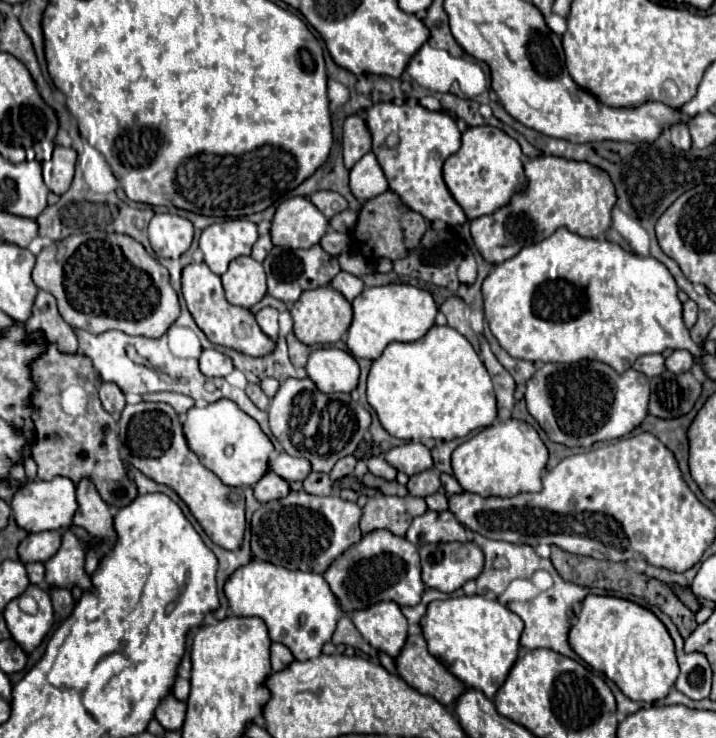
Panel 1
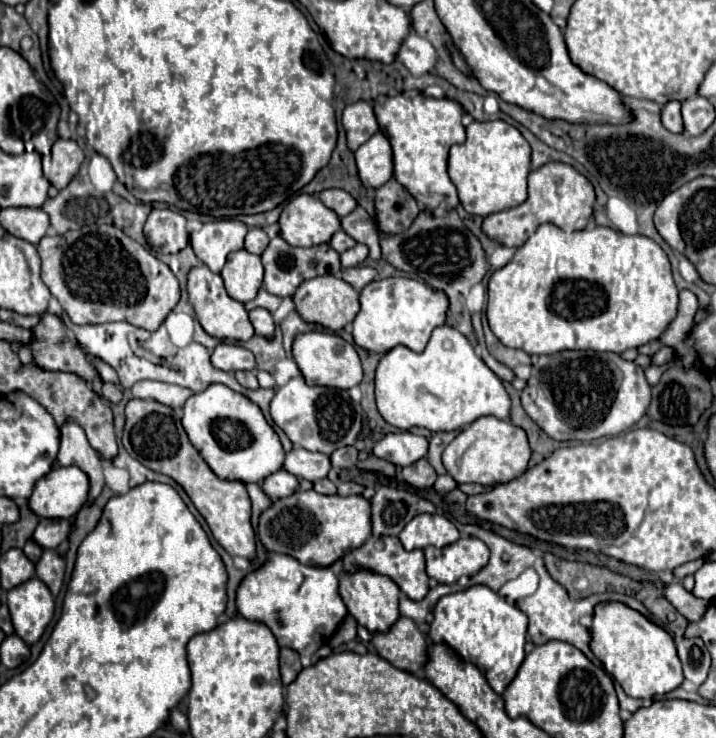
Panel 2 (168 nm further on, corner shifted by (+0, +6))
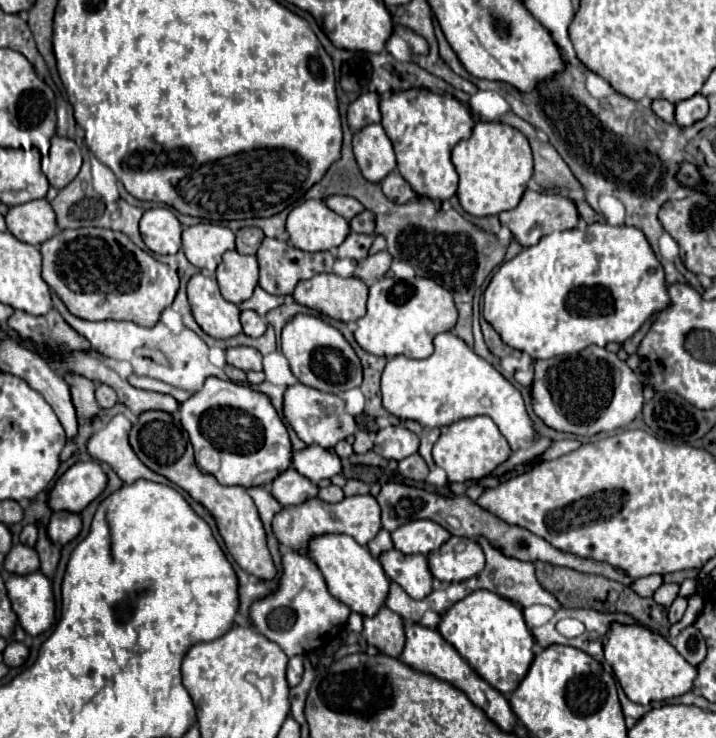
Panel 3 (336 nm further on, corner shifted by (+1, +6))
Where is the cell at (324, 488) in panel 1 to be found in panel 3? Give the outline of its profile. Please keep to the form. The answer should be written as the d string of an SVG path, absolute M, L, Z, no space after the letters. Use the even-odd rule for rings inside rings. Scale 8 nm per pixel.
M326 486L326 488L320 488L320 492L318 492L318 498L320 500L326 500L326 502L340 502L342 498L344 498L344 494L342 494L342 488L340 486Z

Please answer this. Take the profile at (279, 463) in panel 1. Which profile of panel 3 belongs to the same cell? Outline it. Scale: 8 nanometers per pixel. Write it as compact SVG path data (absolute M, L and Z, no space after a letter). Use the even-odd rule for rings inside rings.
M308 446L304 450L294 452L292 456L292 468L306 476L312 482L332 478L342 470L340 458L334 450L324 450L320 446Z

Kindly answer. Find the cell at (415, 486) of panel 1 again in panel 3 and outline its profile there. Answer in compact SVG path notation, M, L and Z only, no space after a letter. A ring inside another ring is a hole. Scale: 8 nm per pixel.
M412 454L412 456L404 458L402 462L398 462L398 472L410 480L426 480L428 466L426 466L424 458L420 458L420 454Z

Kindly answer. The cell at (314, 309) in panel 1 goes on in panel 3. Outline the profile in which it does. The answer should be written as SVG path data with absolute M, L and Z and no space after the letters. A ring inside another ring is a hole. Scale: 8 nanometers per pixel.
M316 274L316 278L300 280L294 290L294 300L302 306L308 306L312 310L318 310L320 314L342 320L342 322L356 322L366 314L366 296L368 286L358 278L342 278L336 274Z

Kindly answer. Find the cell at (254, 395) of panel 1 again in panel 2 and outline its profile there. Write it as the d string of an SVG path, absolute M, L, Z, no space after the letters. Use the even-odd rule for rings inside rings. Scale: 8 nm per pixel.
M251 370L251 372L235 372L235 378L237 378L237 382L239 382L241 386L245 386L245 388L251 388L251 390L259 388L257 378L255 378L255 370Z

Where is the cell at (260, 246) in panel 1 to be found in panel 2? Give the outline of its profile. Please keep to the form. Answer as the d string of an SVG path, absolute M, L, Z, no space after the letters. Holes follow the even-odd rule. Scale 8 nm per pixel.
M251 228L245 236L245 250L251 254L261 254L267 244L269 244L269 238L261 228Z

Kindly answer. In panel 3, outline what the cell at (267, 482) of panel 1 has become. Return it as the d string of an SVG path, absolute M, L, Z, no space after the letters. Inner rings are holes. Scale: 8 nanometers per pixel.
M288 468L270 484L270 494L282 506L288 506L288 504L302 504L308 498L314 498L318 494L318 488L308 478L298 474L294 468Z

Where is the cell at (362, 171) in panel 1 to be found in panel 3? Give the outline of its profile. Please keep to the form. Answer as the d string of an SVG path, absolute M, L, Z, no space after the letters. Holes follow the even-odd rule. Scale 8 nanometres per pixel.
M370 124L354 134L354 156L368 182L378 184L396 168L392 142L382 124Z

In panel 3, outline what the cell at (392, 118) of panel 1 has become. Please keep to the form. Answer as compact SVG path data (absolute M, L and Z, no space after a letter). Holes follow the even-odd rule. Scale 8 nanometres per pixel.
M430 90L396 92L380 100L382 126L392 140L398 172L418 196L430 200L450 200L458 188L458 174L450 160L452 148L472 134L472 114L456 98L438 96Z

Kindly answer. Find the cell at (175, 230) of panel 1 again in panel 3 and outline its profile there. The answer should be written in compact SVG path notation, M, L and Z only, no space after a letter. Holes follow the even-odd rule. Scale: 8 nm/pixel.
M150 208L140 220L144 244L156 254L176 254L182 248L182 224L168 208Z

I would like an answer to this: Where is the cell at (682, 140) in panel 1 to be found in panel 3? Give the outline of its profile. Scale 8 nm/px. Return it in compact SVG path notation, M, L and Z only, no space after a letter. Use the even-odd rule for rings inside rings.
M654 100L652 110L664 120L664 122L674 122L674 104L668 100Z

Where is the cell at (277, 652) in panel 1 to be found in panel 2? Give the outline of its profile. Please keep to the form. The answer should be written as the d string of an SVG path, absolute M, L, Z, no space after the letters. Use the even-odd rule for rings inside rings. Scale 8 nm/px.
M281 648L281 676L283 676L283 686L289 686L297 674L303 670L299 654L289 650L289 648Z

